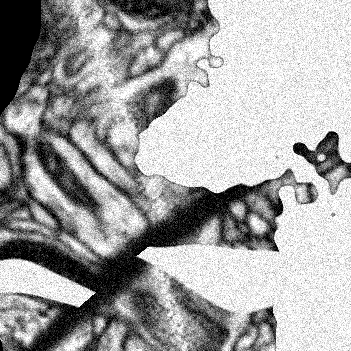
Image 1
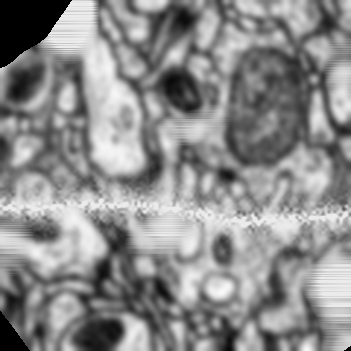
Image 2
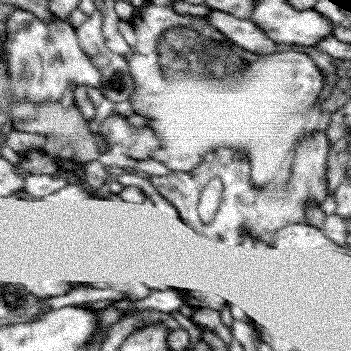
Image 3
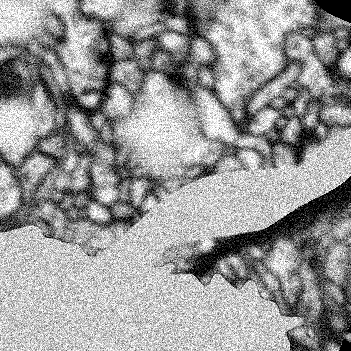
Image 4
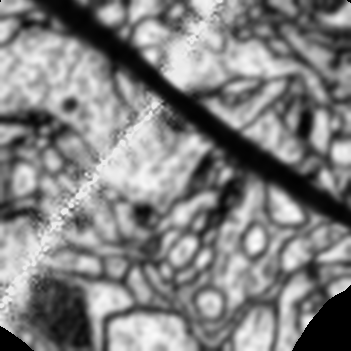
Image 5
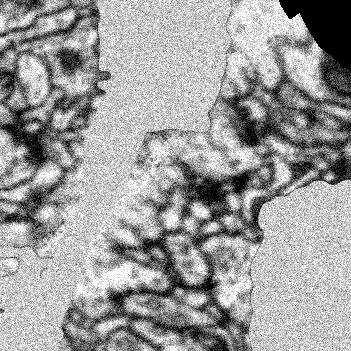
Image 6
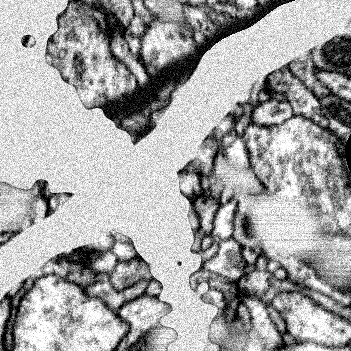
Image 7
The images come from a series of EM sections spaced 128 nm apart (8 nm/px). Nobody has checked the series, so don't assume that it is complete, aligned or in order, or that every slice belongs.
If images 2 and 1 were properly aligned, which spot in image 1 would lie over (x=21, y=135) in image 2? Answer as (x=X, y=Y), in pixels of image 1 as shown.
(x=111, y=23)

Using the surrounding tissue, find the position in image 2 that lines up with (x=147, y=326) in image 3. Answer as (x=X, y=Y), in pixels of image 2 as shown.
(x=101, y=281)

